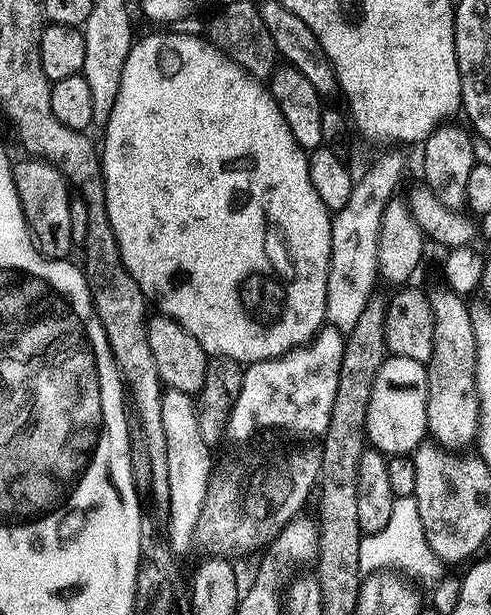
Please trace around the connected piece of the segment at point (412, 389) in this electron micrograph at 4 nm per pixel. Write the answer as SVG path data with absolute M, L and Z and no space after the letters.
M402 354L386 357L371 384L365 430L368 445L386 456L406 455L416 450L427 438L428 399L429 371L426 363Z

